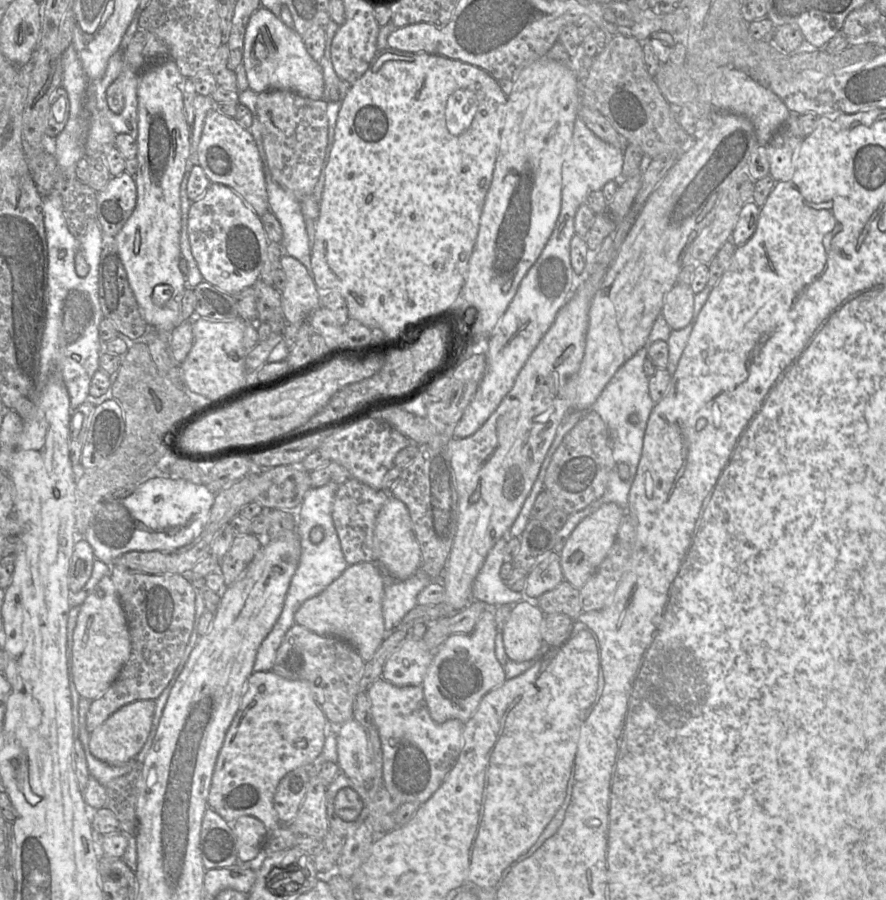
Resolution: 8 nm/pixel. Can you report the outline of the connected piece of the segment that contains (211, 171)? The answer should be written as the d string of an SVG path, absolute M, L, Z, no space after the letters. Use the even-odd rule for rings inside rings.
M213 108L205 118L197 153L198 164L211 183L230 187L259 217L270 211L261 159L249 129Z

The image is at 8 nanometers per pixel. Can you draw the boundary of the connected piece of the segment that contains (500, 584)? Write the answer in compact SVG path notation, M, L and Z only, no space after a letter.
M504 538L496 542L473 582L473 600L483 602L490 608L525 601L524 592L512 591L500 577L501 566L505 563L507 543Z

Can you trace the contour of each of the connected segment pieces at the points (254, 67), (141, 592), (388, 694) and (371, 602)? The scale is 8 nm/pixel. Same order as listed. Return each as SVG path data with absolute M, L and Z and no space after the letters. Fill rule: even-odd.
M264 7L257 9L247 24L243 65L249 89L257 94L269 90L289 90L311 99L323 98L324 77L320 64L307 52L303 38Z
M113 563L111 578L126 614L131 653L110 688L92 701L87 713L89 733L123 706L138 700L155 701L161 695L183 657L195 617L195 589L184 575L131 573Z
M380 677L368 688L368 695L372 703L374 724L382 744L384 785L398 806L408 802L420 806L435 793L456 764L463 747L466 723L457 719L435 722L429 713L422 685L400 687Z
M361 562L349 565L323 592L301 605L295 613L295 623L316 634L334 636L350 643L368 662L387 635L382 610L383 596L384 584L378 564Z

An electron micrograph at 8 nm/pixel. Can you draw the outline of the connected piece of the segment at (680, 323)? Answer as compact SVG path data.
M674 285L666 294L661 314L672 331L686 327L693 317L694 297L690 285Z

